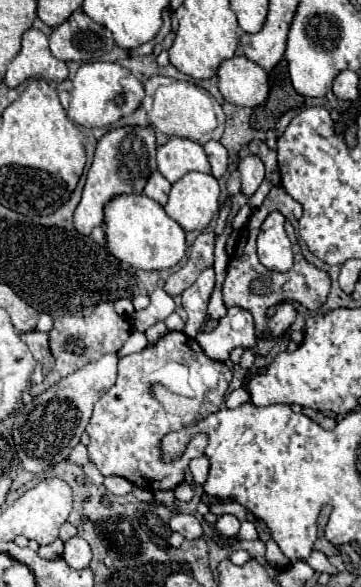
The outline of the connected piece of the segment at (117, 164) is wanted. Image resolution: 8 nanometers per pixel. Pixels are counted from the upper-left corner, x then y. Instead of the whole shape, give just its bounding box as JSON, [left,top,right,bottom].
[73,127,157,235]

